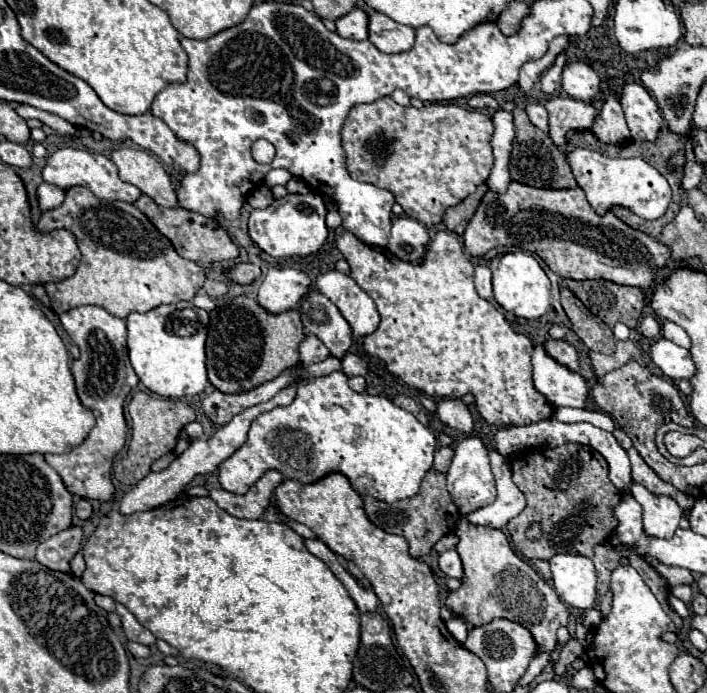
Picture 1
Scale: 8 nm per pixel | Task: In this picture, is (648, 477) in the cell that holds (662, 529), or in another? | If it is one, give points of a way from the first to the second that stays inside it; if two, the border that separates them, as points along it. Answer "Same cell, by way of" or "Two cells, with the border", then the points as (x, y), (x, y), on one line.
Two cells, with the border (632, 479), (640, 481), (640, 483), (644, 484), (651, 492), (673, 497), (680, 504), (680, 507), (684, 509)

